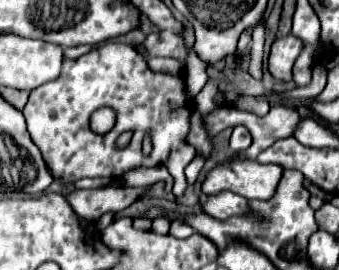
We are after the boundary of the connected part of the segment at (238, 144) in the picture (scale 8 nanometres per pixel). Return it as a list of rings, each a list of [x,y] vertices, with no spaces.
[[[236,126],[230,136],[230,148],[232,152],[242,152],[252,144],[252,136],[244,126]]]

